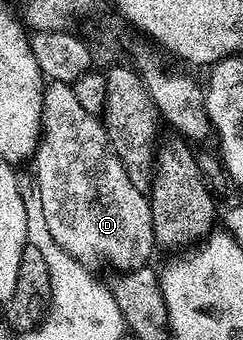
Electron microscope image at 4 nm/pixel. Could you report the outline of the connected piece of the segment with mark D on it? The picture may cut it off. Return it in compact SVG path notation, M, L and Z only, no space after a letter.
M68 82L46 85L36 162L35 181L43 200L43 217L59 248L84 266L114 266L117 272L137 270L150 261L155 243L146 191L131 184L109 145L102 119L80 106Z

